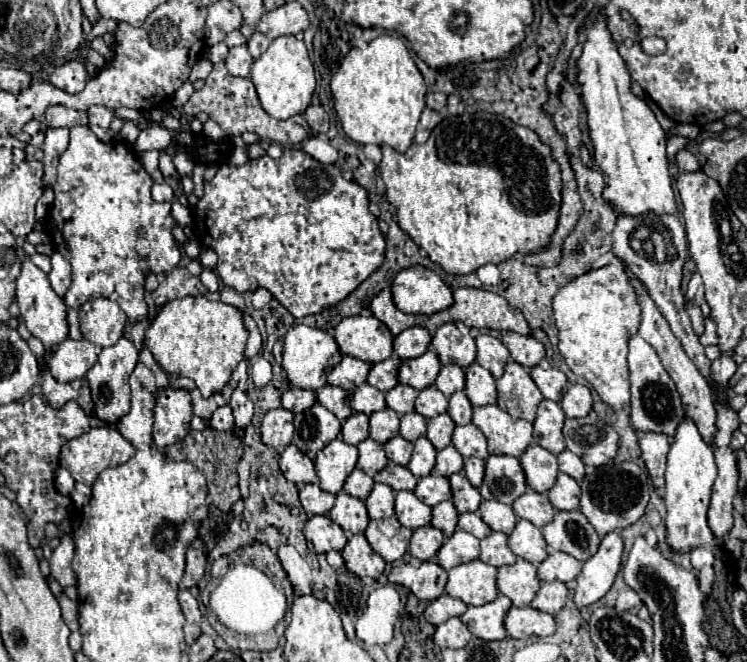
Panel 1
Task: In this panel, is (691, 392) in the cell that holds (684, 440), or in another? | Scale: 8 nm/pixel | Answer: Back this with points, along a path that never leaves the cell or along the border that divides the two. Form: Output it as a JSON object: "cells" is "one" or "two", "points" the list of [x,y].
{"cells":"two","points":[[685,417],[690,418],[696,424],[696,428],[698,428],[698,432],[700,432],[704,442],[713,447]]}

